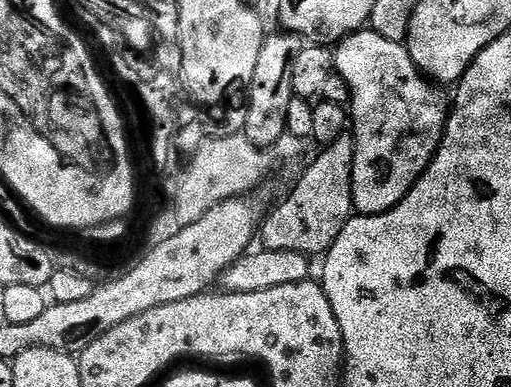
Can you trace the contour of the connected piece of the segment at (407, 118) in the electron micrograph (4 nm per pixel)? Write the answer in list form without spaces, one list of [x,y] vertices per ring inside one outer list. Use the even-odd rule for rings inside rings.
[[[366,27],[357,33],[352,33],[349,37],[344,37],[338,41],[333,49],[333,68],[343,79],[347,79],[347,87],[351,91],[351,136],[353,144],[356,145],[355,163],[353,164],[353,208],[358,214],[367,217],[378,217],[381,213],[391,211],[396,207],[407,194],[413,190],[415,183],[425,173],[425,169],[432,163],[433,156],[441,146],[441,136],[445,134],[445,122],[449,120],[450,102],[445,101],[445,97],[440,93],[440,88],[434,87],[429,78],[418,69],[417,64],[411,59],[408,48],[402,42],[383,39],[383,35],[374,33],[372,29]]]

